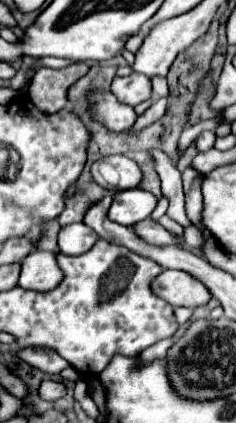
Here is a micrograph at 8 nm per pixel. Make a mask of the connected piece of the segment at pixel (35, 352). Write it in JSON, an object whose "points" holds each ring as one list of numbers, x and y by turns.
{"points":[[21,349,17,355,23,361,27,361,29,365,33,365,49,375,57,375,69,367,69,361,65,361,61,355,53,353,53,349]]}

